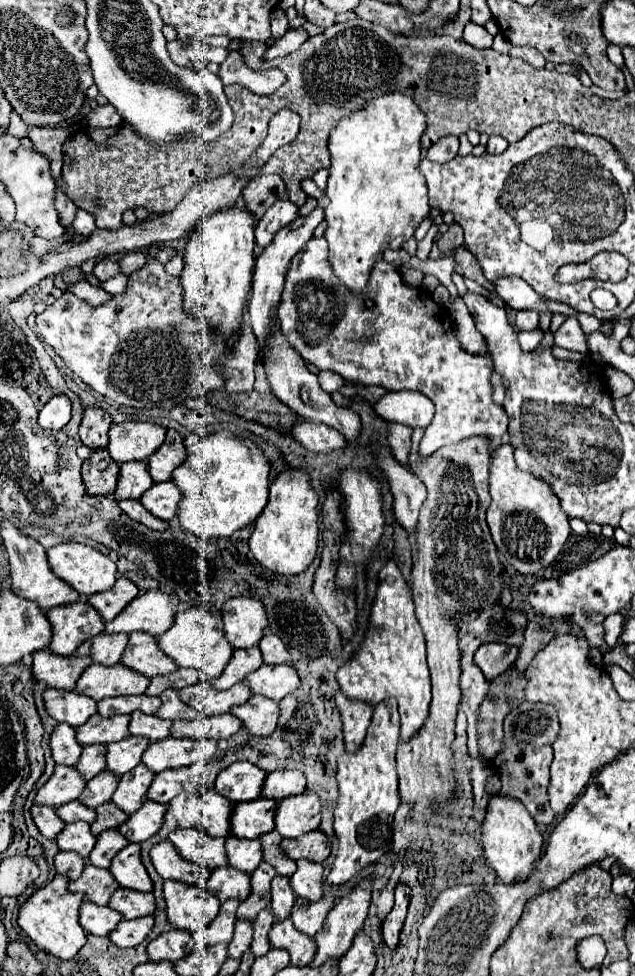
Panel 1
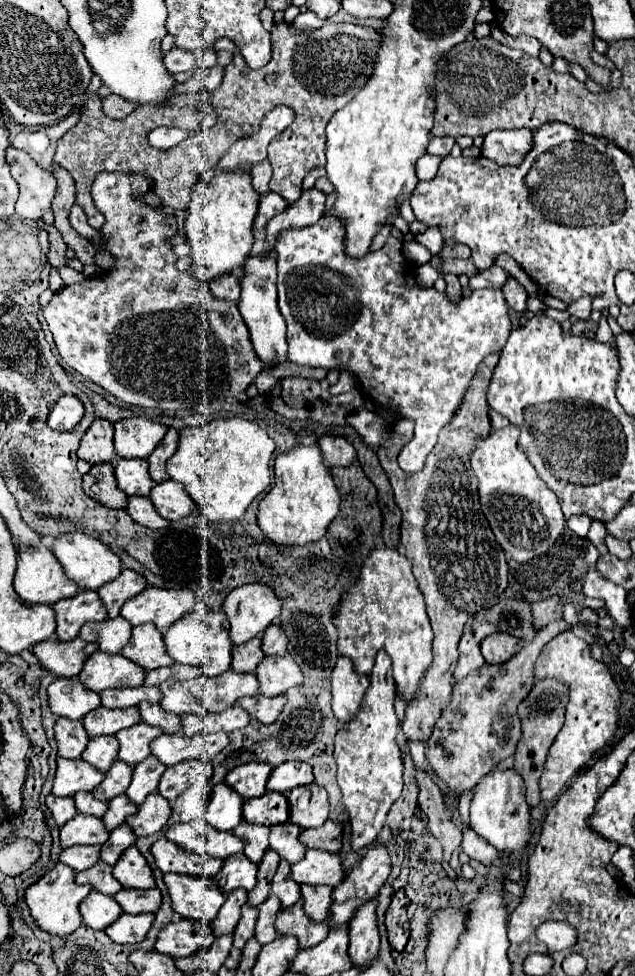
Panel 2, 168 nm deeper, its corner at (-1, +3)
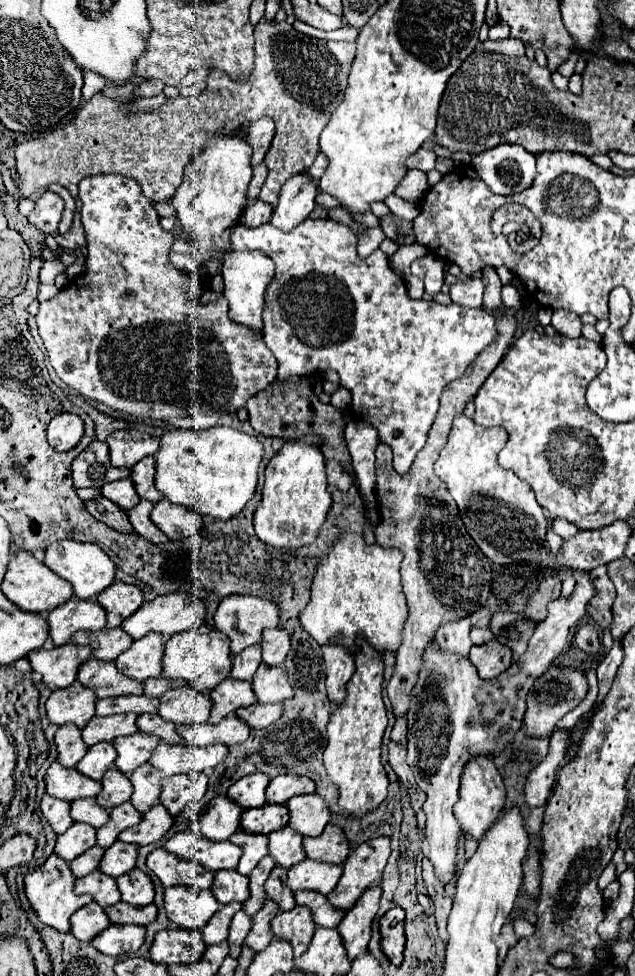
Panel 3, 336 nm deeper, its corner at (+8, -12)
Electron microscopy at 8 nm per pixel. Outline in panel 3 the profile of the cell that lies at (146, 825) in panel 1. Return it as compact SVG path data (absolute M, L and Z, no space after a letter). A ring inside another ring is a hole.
M156 804L144 814L140 824L136 824L134 828L122 830L118 838L122 842L132 842L132 844L138 844L138 846L152 844L152 842L158 842L170 830L172 824L174 824L174 820L166 812L166 808L162 804Z

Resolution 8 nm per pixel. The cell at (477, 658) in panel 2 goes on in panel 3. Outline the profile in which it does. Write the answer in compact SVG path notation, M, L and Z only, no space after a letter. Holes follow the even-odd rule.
M470 616L462 618L462 620L452 620L450 624L442 624L436 632L436 642L438 646L458 652L458 654L468 654L468 650L472 648L470 642Z

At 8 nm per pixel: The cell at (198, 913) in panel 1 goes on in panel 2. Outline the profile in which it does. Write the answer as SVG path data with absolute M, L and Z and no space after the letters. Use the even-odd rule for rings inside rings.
M167 873L163 879L173 901L173 911L185 919L211 923L225 901L213 879L183 877L175 873Z

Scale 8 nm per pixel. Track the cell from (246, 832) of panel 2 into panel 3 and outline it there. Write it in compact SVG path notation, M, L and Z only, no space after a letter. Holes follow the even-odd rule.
M238 830L236 834L230 836L230 840L234 844L238 844L244 852L240 858L240 864L236 868L244 876L248 876L252 872L252 868L268 854L268 836L254 836L254 834L248 834L244 830Z

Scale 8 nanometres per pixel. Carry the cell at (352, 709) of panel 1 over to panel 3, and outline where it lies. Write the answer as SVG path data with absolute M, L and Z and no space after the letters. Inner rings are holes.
M338 644L322 646L322 656L326 664L326 690L334 706L338 706L346 696L346 684L354 674L354 658L346 648Z

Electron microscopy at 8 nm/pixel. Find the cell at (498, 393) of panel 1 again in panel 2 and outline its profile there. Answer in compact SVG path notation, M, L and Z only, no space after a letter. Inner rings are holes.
M489 355L477 369L463 405L455 413L453 421L441 431L435 449L429 453L425 469L419 473L405 473L397 465L399 435L411 435L413 425L407 419L399 419L393 425L393 437L379 449L379 463L387 473L395 503L403 511L401 545L407 559L413 563L413 575L419 581L419 591L425 597L427 615L435 631L433 639L433 663L427 669L421 691L407 705L405 721L401 725L405 739L411 743L429 741L435 721L439 721L443 709L451 703L453 671L459 659L459 637L469 621L471 613L489 609L499 601L499 595L507 589L507 561L501 545L497 543L489 523L479 505L479 481L471 469L469 457L475 449L475 441L491 431L487 389L499 355Z

